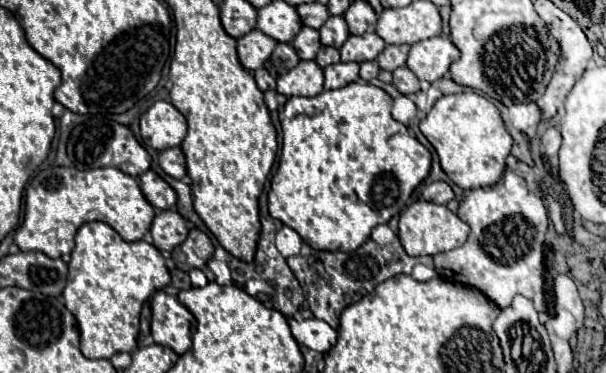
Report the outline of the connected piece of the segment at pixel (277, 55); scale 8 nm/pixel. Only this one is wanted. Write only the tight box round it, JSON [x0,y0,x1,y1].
[264,43,300,77]

